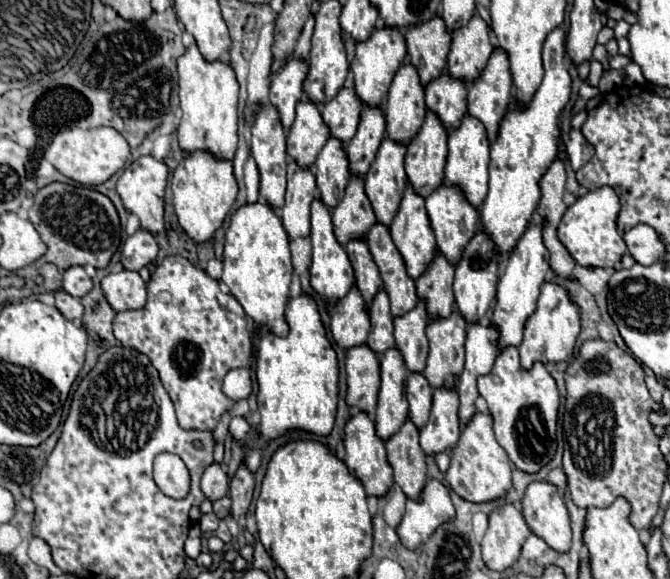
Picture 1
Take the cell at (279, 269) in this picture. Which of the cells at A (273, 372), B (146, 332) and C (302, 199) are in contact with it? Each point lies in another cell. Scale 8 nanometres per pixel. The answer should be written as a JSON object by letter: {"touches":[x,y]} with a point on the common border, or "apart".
{"A":{"touches":[284,322]},"B":{"touches":[239,303]},"C":{"touches":[283,225]}}

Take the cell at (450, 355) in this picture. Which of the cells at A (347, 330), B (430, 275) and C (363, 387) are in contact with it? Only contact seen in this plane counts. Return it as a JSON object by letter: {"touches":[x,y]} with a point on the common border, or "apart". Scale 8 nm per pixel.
{"A":"apart","B":{"touches":[443,317]},"C":"apart"}

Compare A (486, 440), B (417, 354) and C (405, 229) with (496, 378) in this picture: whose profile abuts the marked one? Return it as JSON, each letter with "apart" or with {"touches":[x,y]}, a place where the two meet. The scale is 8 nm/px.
{"A":{"touches":[497,440]},"B":"apart","C":"apart"}

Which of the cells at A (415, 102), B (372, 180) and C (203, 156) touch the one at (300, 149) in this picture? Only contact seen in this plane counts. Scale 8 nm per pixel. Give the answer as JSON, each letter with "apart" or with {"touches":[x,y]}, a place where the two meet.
{"A":"apart","B":"apart","C":"apart"}

